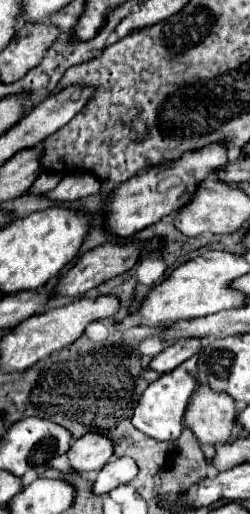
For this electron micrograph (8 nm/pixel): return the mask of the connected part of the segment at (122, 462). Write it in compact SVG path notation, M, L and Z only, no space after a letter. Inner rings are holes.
M113 457L97 475L95 483L93 483L93 493L95 495L105 495L109 493L111 489L119 487L119 485L125 485L129 481L133 481L137 475L137 465L135 461L131 461L129 457Z

